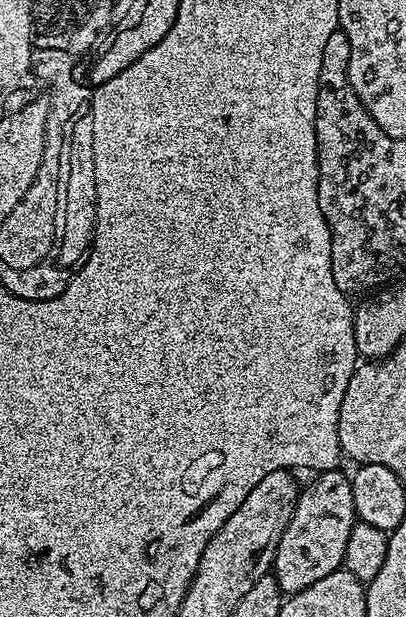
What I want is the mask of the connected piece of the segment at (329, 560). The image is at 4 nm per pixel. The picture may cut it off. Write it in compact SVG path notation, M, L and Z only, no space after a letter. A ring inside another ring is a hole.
M329 469L313 479L307 489L305 486L299 492L296 511L288 527L284 527L284 535L280 535L280 547L276 547L272 572L286 595L304 591L316 579L343 568L344 547L348 547L348 535L352 535L356 523L350 477L338 469Z

